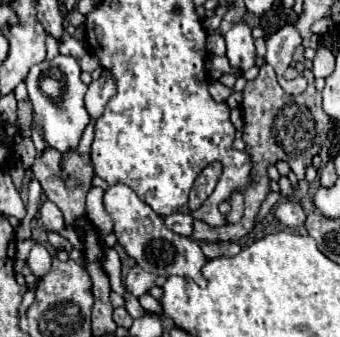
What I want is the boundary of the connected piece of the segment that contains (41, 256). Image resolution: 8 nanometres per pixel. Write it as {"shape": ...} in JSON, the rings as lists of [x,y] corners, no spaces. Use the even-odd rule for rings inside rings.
{"shape":[[[33,246],[31,254],[27,258],[27,266],[31,268],[35,278],[43,278],[51,268],[51,258],[49,258],[47,248],[45,246]]]}

